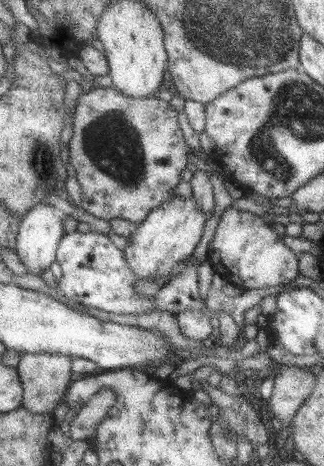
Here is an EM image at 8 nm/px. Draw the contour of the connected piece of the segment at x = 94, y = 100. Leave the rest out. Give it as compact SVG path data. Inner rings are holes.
M93 86L90 92L80 95L80 97L77 98L72 127L72 136L67 143L68 158L72 168L75 170L74 174L76 180L81 188L81 201L78 207L82 208L84 212L88 212L88 214L106 221L109 221L111 218L123 218L133 223L139 223L149 213L149 210L152 210L165 200L176 197L171 195L171 190L178 183L180 171L185 168L184 166L188 162L186 152L190 152L191 150L183 138L182 131L180 131L177 113L173 107L168 104L168 101L161 100L157 96L132 98L118 92L114 87L102 88Z

